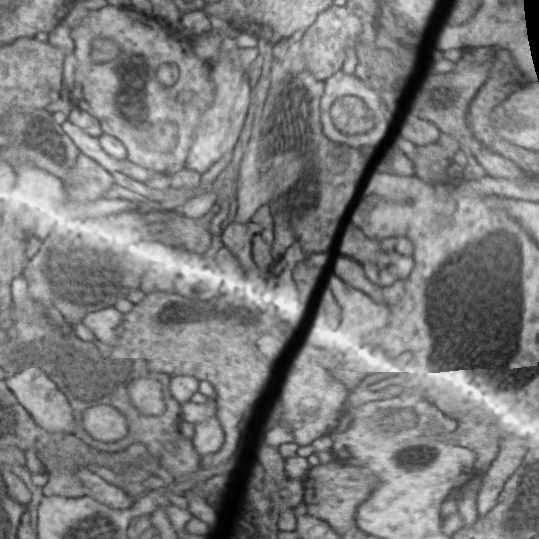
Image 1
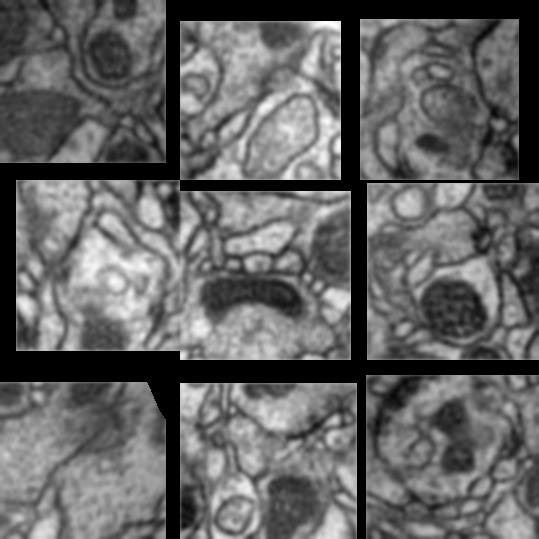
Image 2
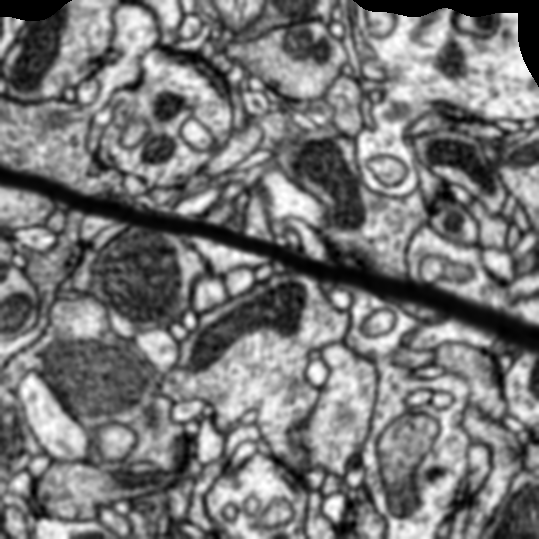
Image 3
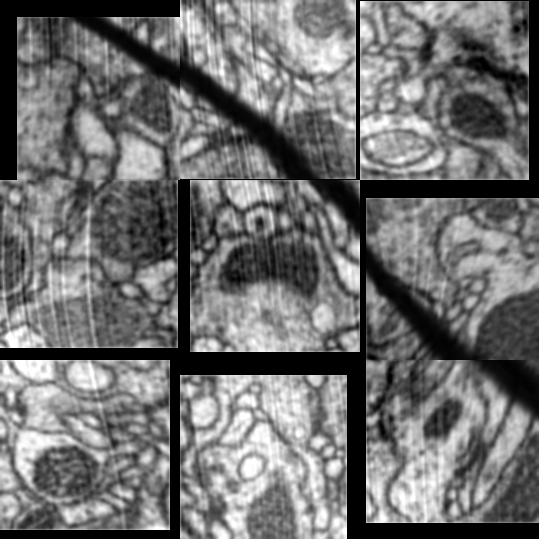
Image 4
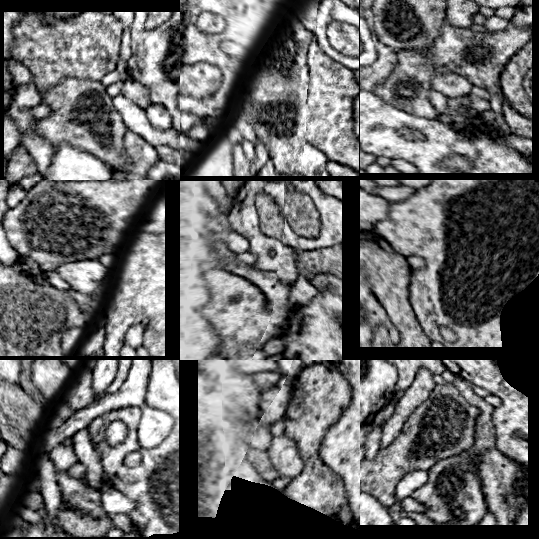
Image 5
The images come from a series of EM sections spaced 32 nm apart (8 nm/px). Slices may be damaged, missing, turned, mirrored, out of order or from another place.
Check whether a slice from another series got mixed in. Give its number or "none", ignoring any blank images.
none

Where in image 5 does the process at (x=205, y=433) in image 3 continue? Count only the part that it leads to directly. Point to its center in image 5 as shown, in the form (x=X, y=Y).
(x=104, y=372)

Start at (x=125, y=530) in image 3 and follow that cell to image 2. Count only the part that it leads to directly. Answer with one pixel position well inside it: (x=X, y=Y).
(x=425, y=265)

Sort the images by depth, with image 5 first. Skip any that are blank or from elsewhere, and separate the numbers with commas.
5, 1, 4, 2, 3

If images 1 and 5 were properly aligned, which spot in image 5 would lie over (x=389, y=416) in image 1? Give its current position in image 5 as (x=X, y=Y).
(x=334, y=319)

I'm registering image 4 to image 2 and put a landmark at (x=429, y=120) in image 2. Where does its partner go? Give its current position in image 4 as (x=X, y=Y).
(x=446, y=382)

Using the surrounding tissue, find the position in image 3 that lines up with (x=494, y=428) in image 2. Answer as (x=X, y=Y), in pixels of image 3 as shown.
(x=118, y=132)

